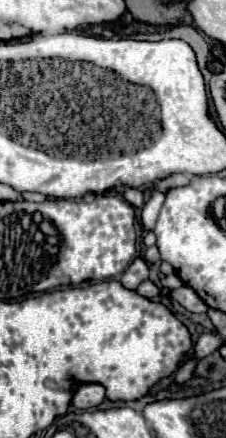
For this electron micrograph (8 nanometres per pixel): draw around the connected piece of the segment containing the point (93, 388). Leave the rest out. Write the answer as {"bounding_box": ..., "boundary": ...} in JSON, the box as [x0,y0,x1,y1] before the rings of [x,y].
{"bounding_box":[72,385,104,409],"boundary":[[[80,385],[76,389],[72,405],[76,409],[98,409],[104,401],[104,387],[102,385]]]}

